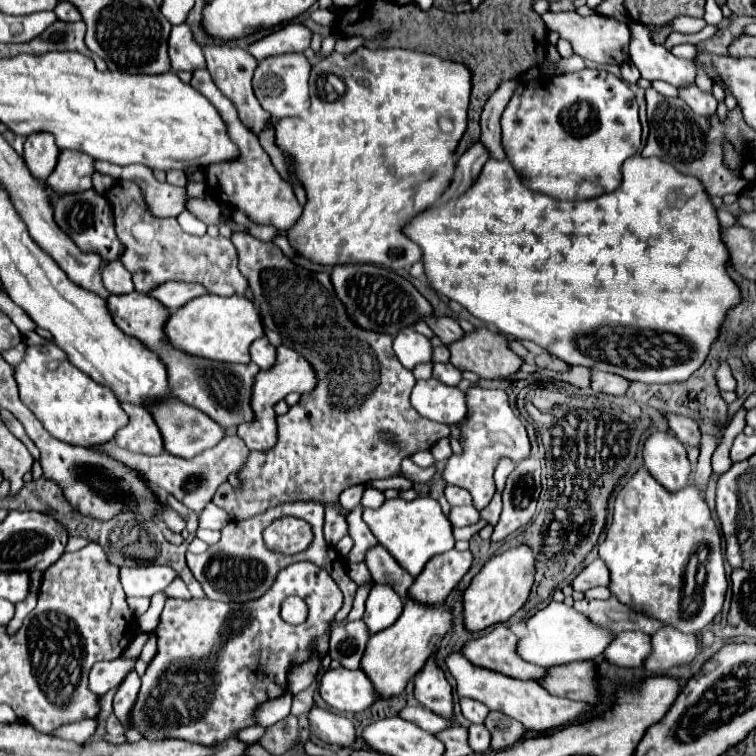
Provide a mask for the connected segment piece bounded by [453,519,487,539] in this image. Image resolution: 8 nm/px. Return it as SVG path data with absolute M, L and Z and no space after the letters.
M485 519L477 521L477 525L471 525L471 527L463 527L463 529L453 529L453 537L455 539L471 539L475 533L479 533L483 527L487 525Z

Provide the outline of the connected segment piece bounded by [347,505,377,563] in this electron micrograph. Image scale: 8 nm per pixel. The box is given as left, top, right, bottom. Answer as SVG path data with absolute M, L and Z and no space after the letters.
M357 505L351 509L351 513L347 515L347 521L349 521L349 535L351 539L355 541L351 553L347 555L347 559L351 563L361 563L363 561L363 555L369 547L375 547L377 545L377 539L373 537L373 533L369 531L369 527L365 525L365 521L361 519L361 513L363 513L363 507Z

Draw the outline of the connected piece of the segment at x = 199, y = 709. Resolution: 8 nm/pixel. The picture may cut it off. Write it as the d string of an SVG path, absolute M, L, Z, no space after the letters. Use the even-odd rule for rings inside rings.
M295 563L295 565L289 565L285 569L281 569L281 573L277 573L275 577L275 583L273 587L269 589L269 593L265 593L263 597L259 599L253 599L253 601L247 601L247 603L221 603L221 601L211 601L211 599L167 599L165 601L165 607L163 607L163 613L159 617L159 625L155 627L155 637L157 637L157 655L153 657L153 661L147 665L147 671L145 675L141 677L141 689L139 689L139 695L137 695L137 701L133 705L133 713L129 713L129 723L131 723L131 729L137 729L145 739L149 741L155 741L155 739L183 739L183 741L191 741L191 743L199 743L199 745L217 745L221 741L227 741L227 739L233 739L237 737L237 733L241 729L247 729L247 727L255 727L257 721L255 721L255 711L257 707L261 707L265 701L271 701L271 699L277 699L281 697L285 691L287 691L287 675L293 667L297 665L303 665L313 653L319 655L319 659L323 659L329 651L329 633L331 633L331 621L335 619L335 613L341 609L343 605L343 595L339 591L339 587L335 585L335 581L329 577L327 571L319 569L317 565L313 563ZM289 595L297 595L301 597L307 607L309 607L309 615L307 615L307 621L301 623L301 625L289 625L281 619L279 615L279 609L281 609L281 603L285 597Z

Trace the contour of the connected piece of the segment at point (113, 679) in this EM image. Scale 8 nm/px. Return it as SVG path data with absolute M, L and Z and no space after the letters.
M123 659L101 661L93 665L89 673L89 691L97 693L99 697L105 695L109 689L115 689L133 667L135 661L123 661Z

